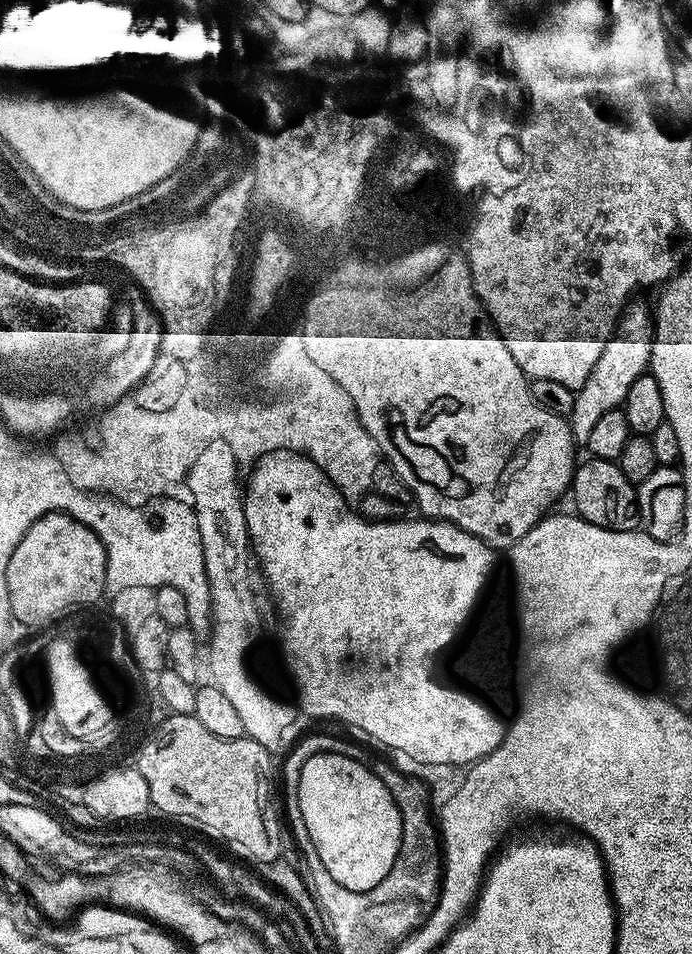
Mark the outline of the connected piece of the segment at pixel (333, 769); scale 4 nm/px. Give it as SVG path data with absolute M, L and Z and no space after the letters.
M316 753L302 768L297 794L304 803L304 816L308 820L308 828L312 828L312 836L316 836L316 844L320 856L324 856L324 864L332 868L336 880L340 880L346 890L368 892L378 886L378 882L382 882L386 874L390 874L394 858L398 858L400 818L398 806L395 805L390 790L383 785L382 778L366 766L360 765L354 758L336 753Z

